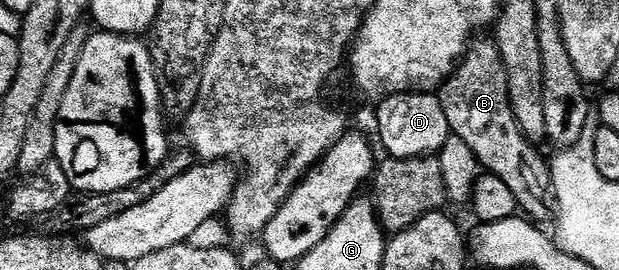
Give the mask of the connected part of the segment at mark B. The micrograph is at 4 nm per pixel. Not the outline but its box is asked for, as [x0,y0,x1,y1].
[439,38,555,222]

